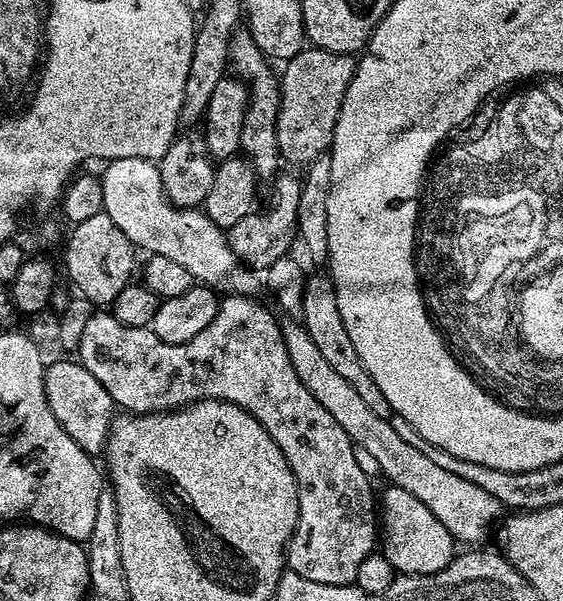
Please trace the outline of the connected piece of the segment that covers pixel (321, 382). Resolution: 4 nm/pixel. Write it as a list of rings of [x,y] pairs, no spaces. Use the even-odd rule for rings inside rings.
[[[287,319],[282,322],[281,328],[285,351],[289,351],[289,363],[293,363],[293,371],[297,371],[301,383],[309,387],[309,395],[313,395],[313,399],[317,399],[317,403],[321,403],[321,407],[325,407],[325,411],[329,411],[329,415],[333,415],[333,419],[341,423],[341,427],[355,444],[353,456],[357,459],[357,467],[361,467],[361,471],[365,471],[365,475],[372,479],[378,478],[378,473],[383,472],[390,484],[421,499],[421,503],[425,503],[425,507],[429,507],[429,511],[433,511],[433,515],[441,519],[456,542],[485,540],[491,524],[493,529],[500,520],[499,512],[504,512],[502,503],[489,495],[489,491],[477,487],[477,483],[469,483],[469,479],[461,479],[461,475],[444,471],[440,465],[421,455],[421,451],[405,443],[405,439],[401,439],[401,435],[393,431],[390,420],[371,410],[363,402],[361,395],[357,395],[357,387],[352,387],[339,372],[333,371],[332,365],[321,356],[321,351],[313,343],[304,324],[295,319]]]

